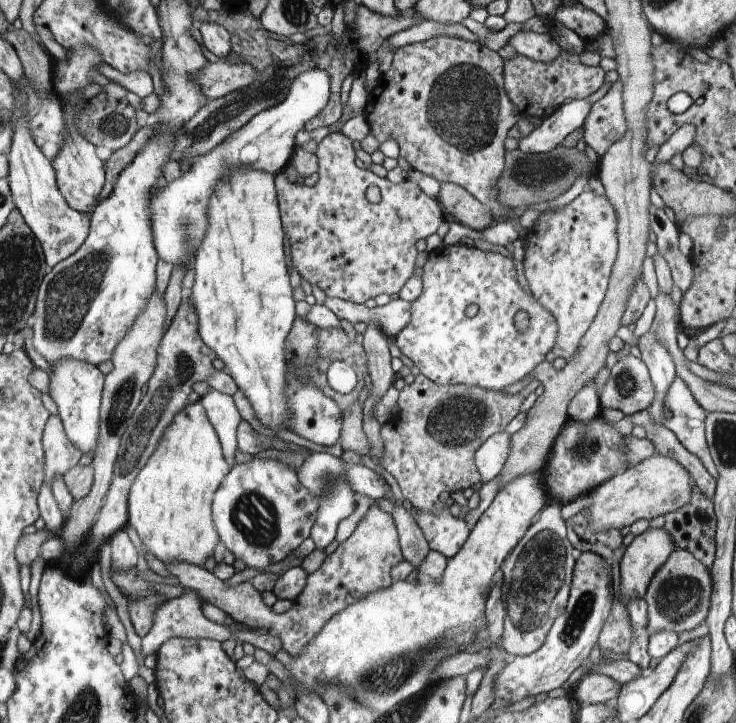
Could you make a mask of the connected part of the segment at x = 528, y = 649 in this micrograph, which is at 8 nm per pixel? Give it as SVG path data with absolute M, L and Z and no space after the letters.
M508 614L505 618L505 632L503 632L501 644L503 644L503 648L507 648L507 652L513 658L516 656L529 656L545 644L551 628L553 628L553 620L549 618L549 620L533 626L531 630L521 630L519 626L515 626L511 622L511 617Z

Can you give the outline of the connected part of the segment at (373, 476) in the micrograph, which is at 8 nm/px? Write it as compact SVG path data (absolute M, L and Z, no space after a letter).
M348 461L347 466L347 480L353 486L353 490L359 496L365 494L373 498L375 501L379 499L387 499L387 492L391 492L389 485L382 476L367 468L362 464L353 464Z

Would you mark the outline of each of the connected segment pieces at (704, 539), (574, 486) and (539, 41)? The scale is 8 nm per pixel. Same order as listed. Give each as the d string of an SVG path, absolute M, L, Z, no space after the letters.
M694 486L687 506L667 514L664 518L664 528L675 540L676 548L690 551L709 569L716 549L716 518L712 500L707 500Z
M601 415L597 416L595 420L591 420L591 424L589 422L568 420L562 432L559 433L554 449L549 454L549 467L544 469L547 489L552 495L551 500L557 498L564 504L573 502L581 496L589 495L596 488L599 488L619 472L622 472L622 469L627 465L627 460L629 460L627 454L623 452L623 438L624 436L621 436L621 432L615 430Z
M521 31L513 35L507 43L512 45L518 54L535 60L535 62L547 64L555 62L562 51L550 33L539 36Z

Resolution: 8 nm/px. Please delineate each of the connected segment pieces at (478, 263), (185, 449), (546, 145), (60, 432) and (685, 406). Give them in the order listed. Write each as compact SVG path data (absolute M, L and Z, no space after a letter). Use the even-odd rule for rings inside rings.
M463 244L442 246L429 253L427 261L420 271L424 282L423 294L412 303L411 324L395 338L396 346L400 349L400 352L409 357L413 364L421 373L425 374L427 378L443 386L469 384L471 386L489 388L489 390L505 390L505 388L511 386L511 384L517 384L517 382L521 382L521 380L525 380L525 378L531 378L531 376L533 376L533 370L539 366L539 362L543 362L551 350L555 348L559 336L558 319L555 318L555 314L553 314L551 310L547 310L547 308L539 302L539 298L535 298L535 294L532 294L531 291L527 293L519 286L519 282L517 282L517 270L515 270L515 264L513 264L513 260L511 259L513 258L502 256L496 252L483 252L483 250L480 250L474 245L463 246ZM473 304L476 305L479 310L475 316L469 318L469 316L467 316L467 308L473 306ZM519 310L524 310L529 316L528 329L525 330L525 332L519 332L517 326L515 326L515 314L517 314Z
M198 400L187 405L175 417L173 424L166 430L158 449L151 456L150 461L139 472L130 490L128 502L128 523L136 530L140 540L148 550L165 565L171 562L189 562L195 565L205 564L205 560L213 554L215 546L219 544L218 527L214 523L212 506L215 493L232 469L227 462L226 452L221 448L221 439L214 423L211 422L207 409Z
M575 99L564 104L551 116L540 121L536 128L518 142L518 148L527 154L548 153L561 146L561 142L575 130L585 126L593 102Z
M59 413L51 415L44 432L43 444L47 452L47 474L44 484L52 487L59 476L66 475L71 468L79 464L83 452L69 440Z
M677 374L671 380L671 388L665 396L664 426L675 432L681 446L705 467L715 479L717 471L708 453L704 434L705 412L692 398L685 382Z

